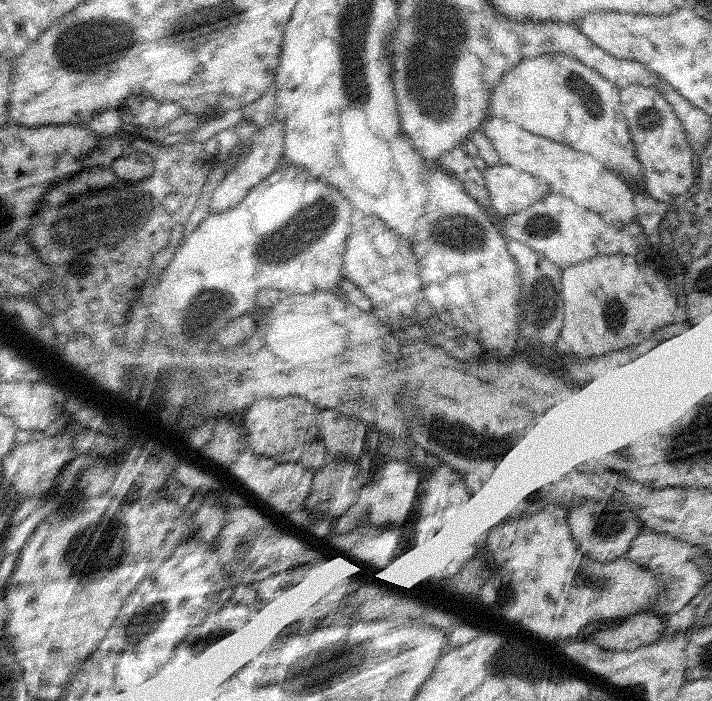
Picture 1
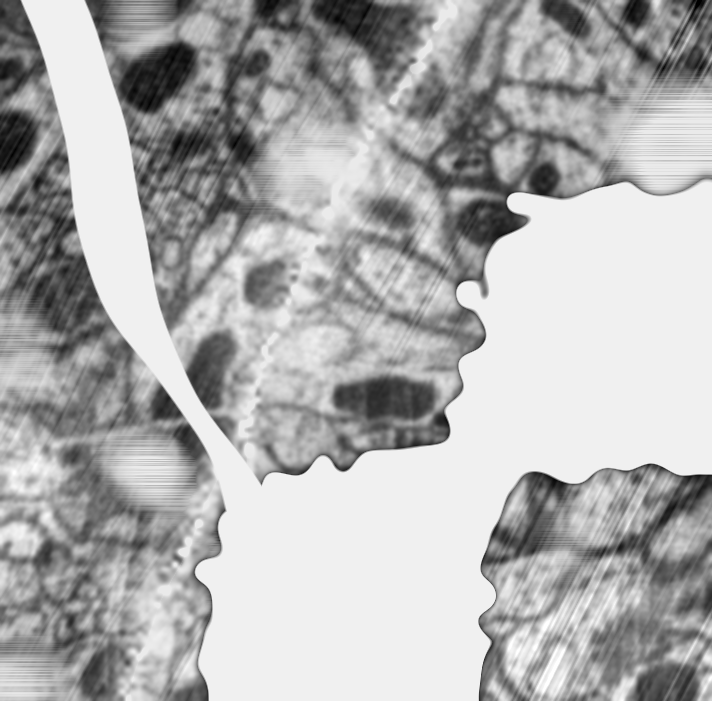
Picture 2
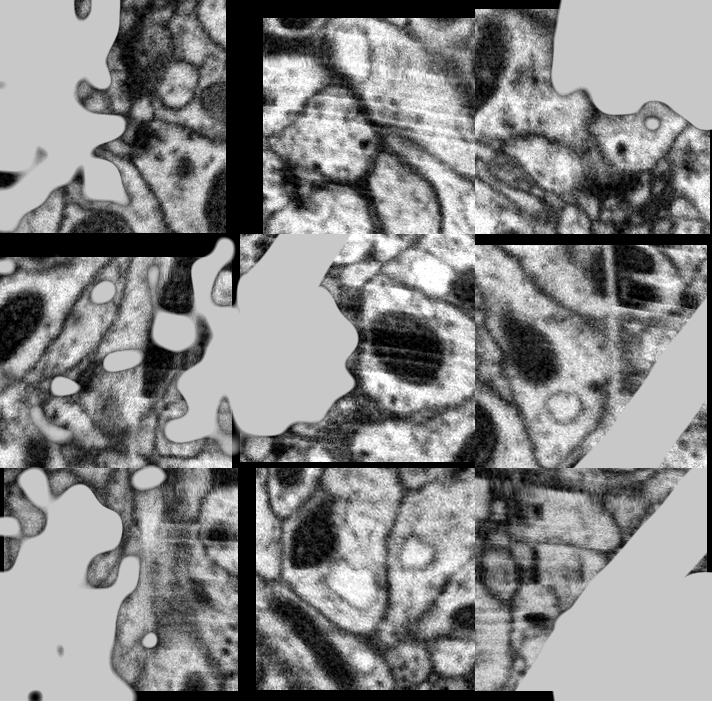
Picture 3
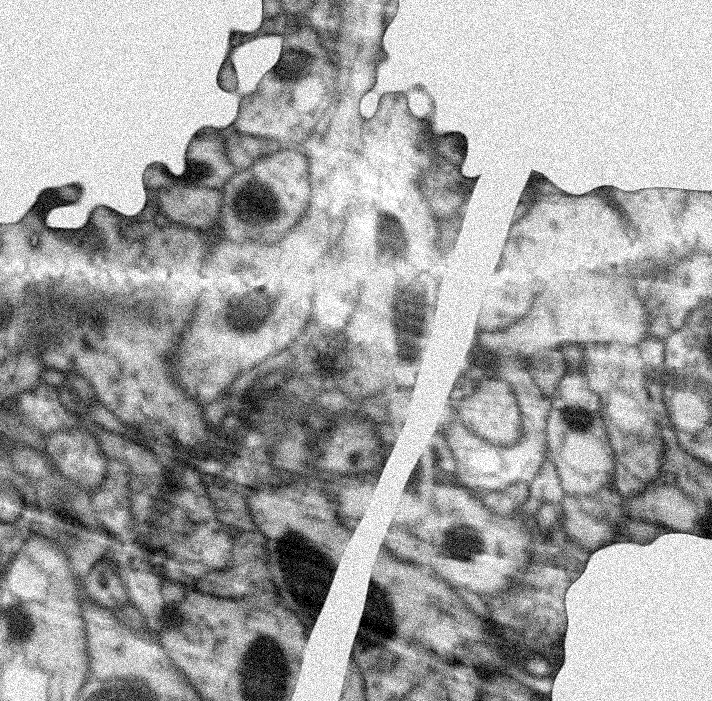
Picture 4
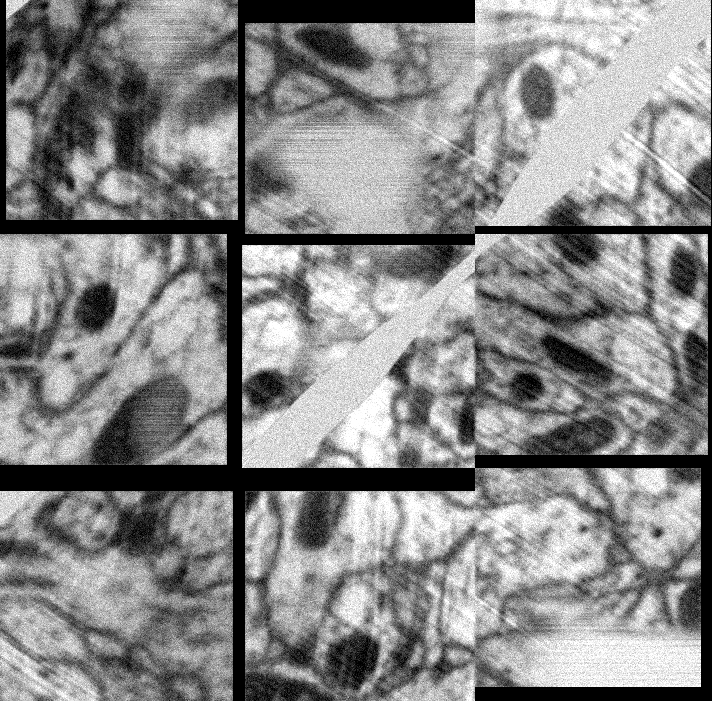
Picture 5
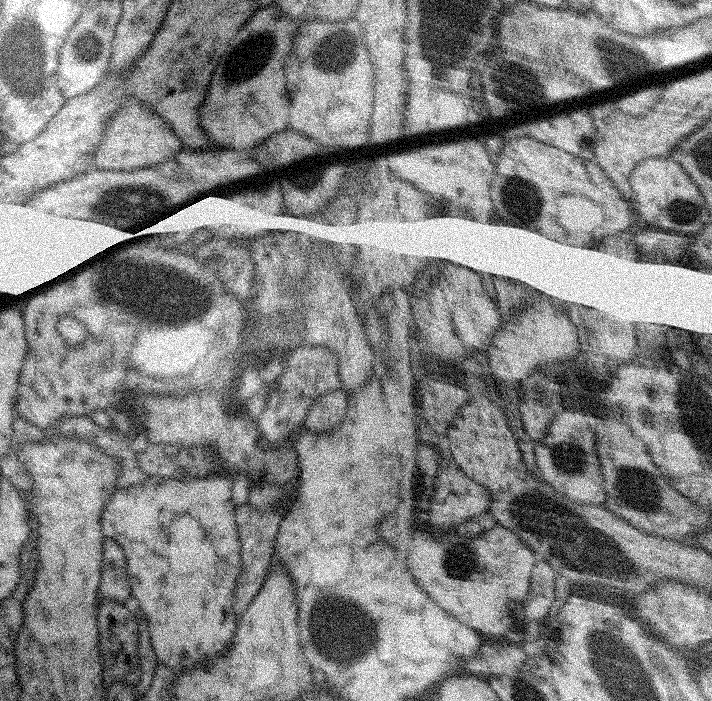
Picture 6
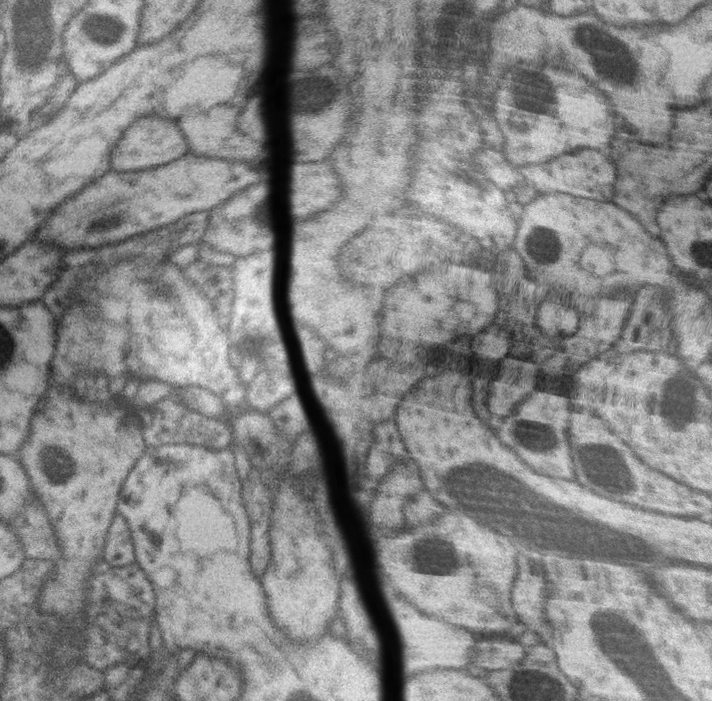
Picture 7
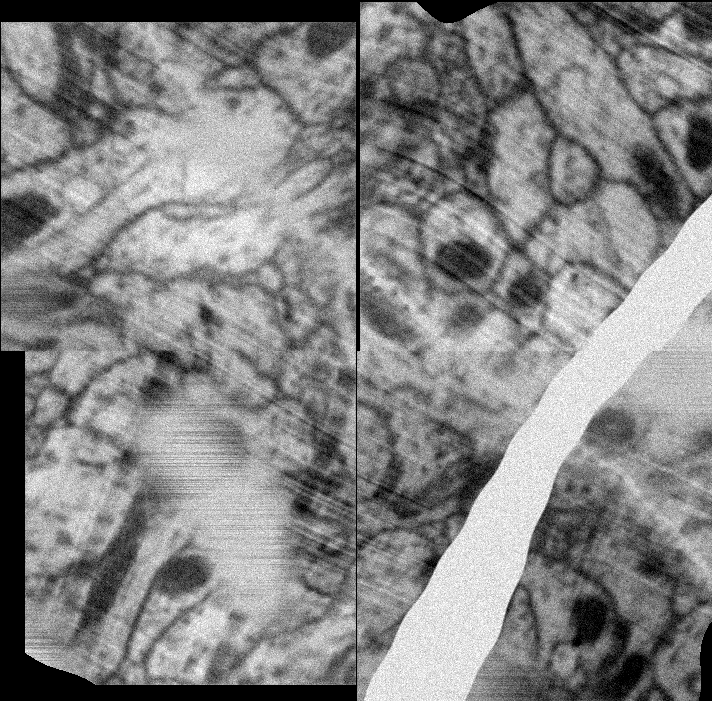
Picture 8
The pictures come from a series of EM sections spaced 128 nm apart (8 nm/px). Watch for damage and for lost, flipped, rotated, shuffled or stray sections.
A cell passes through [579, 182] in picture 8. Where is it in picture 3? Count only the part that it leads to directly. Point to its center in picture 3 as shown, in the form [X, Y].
[346, 524]

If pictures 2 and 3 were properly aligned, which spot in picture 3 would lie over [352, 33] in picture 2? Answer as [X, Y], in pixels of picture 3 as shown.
[492, 80]

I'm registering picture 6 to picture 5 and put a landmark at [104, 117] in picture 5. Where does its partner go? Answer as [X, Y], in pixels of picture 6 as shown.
[594, 574]

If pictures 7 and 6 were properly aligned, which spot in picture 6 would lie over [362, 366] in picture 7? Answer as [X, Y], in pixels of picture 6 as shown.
[408, 391]

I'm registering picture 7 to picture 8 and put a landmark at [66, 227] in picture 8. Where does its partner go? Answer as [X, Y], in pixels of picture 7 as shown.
[311, 672]

